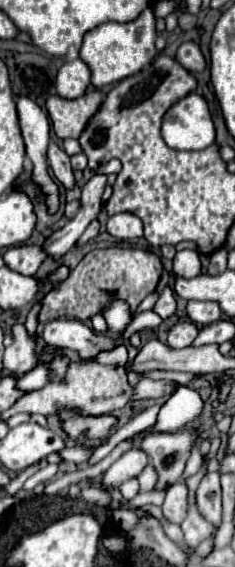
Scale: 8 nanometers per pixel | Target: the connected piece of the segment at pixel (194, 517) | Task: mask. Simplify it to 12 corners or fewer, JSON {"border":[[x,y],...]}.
{"border":[[189,492],[181,530],[185,544],[195,548],[213,534],[215,526],[197,510]]}

